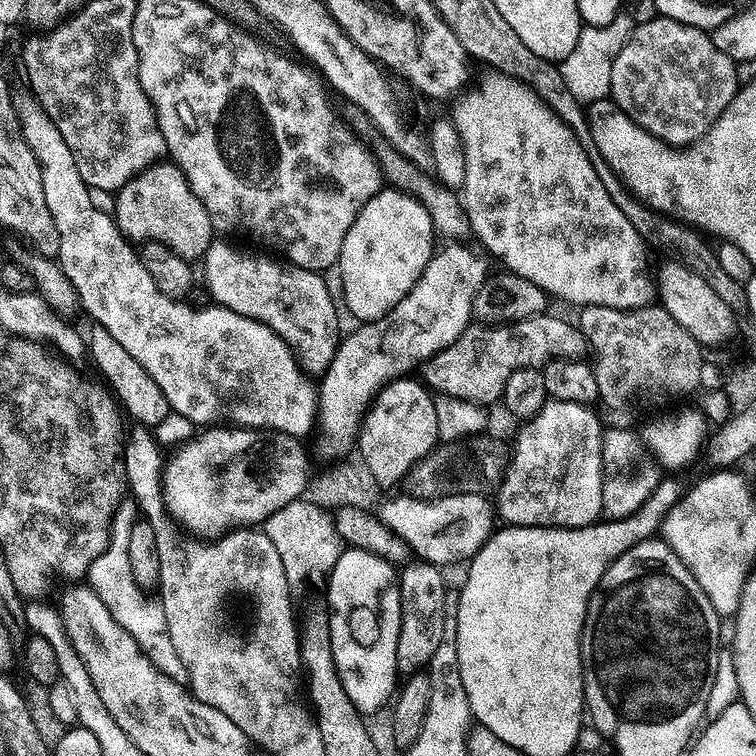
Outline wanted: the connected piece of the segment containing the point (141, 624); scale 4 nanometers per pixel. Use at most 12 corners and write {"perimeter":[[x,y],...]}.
{"perimeter":[[123,547],[92,563],[99,596],[148,661],[187,685],[164,609],[133,582]]}

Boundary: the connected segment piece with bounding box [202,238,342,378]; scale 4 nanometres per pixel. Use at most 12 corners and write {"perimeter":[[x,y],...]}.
{"perimeter":[[213,239],[204,284],[270,326],[301,373],[342,339],[325,277]]}

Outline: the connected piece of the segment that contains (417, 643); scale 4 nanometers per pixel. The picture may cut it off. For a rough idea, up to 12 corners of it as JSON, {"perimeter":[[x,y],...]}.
{"perimeter":[[403,565],[395,671],[427,669],[444,624],[444,576]]}

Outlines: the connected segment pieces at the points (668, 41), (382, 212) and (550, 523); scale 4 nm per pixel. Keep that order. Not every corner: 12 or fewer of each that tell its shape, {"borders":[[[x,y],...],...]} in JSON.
{"borders":[[[657,14],[614,58],[610,96],[669,143],[742,84],[705,29]],[[376,192],[342,242],[344,304],[380,320],[434,254],[430,214]],[[549,399],[521,427],[498,516],[518,528],[597,523],[602,427]]]}

